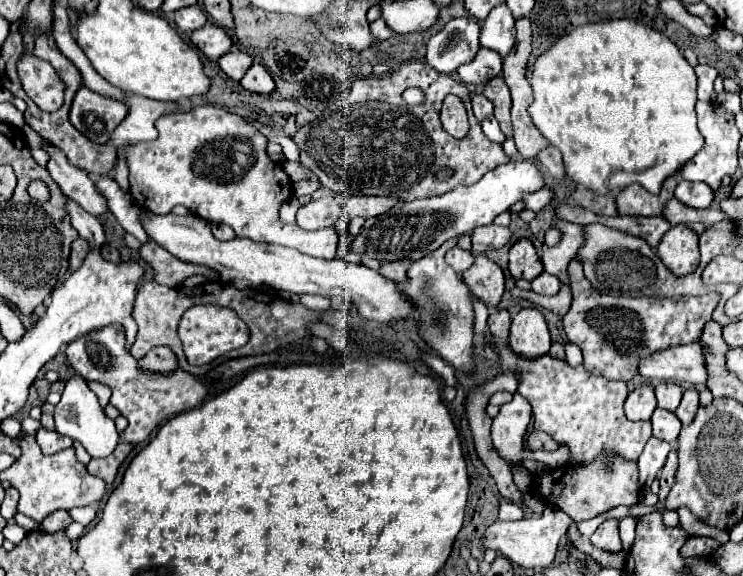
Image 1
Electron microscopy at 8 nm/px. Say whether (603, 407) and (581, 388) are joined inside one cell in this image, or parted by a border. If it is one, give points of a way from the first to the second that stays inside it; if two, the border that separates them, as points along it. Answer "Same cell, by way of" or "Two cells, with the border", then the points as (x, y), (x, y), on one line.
Same cell, by way of (594, 395)

